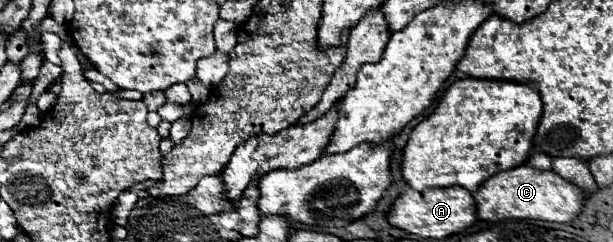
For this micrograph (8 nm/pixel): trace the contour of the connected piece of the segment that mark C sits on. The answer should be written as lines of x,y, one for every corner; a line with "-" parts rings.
526,164
494,174
474,194
476,216
486,222
498,220
548,220
548,222
570,222
584,202
584,194
570,182
562,180
556,172
534,170

